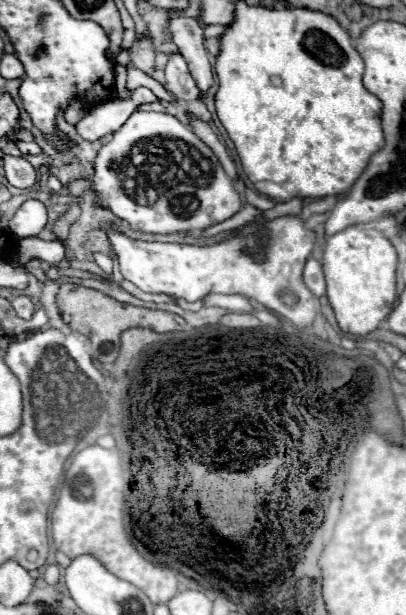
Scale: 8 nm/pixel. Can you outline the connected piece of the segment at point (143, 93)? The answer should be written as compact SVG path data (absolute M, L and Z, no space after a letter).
M136 88L128 100L110 100L96 104L78 124L76 132L84 140L100 140L116 132L142 104L152 104L158 98L148 88Z

